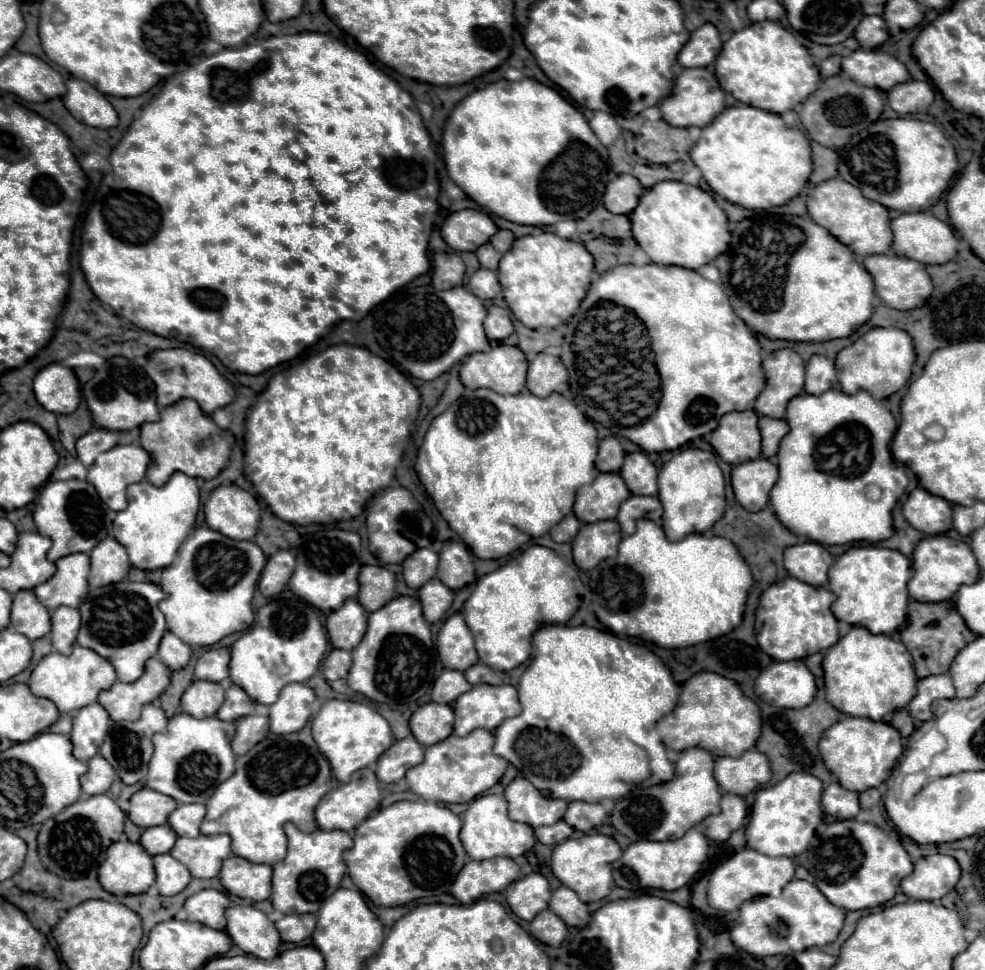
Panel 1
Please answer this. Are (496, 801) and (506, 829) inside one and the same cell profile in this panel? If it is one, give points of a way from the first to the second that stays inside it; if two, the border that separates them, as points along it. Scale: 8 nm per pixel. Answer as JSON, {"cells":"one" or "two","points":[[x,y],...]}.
{"cells":"one","points":[[488,816]]}

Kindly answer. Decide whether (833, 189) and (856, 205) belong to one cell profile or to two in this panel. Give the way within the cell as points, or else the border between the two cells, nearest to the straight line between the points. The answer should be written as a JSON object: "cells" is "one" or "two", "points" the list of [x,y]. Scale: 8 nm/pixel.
{"cells":"one","points":[[846,196]]}

